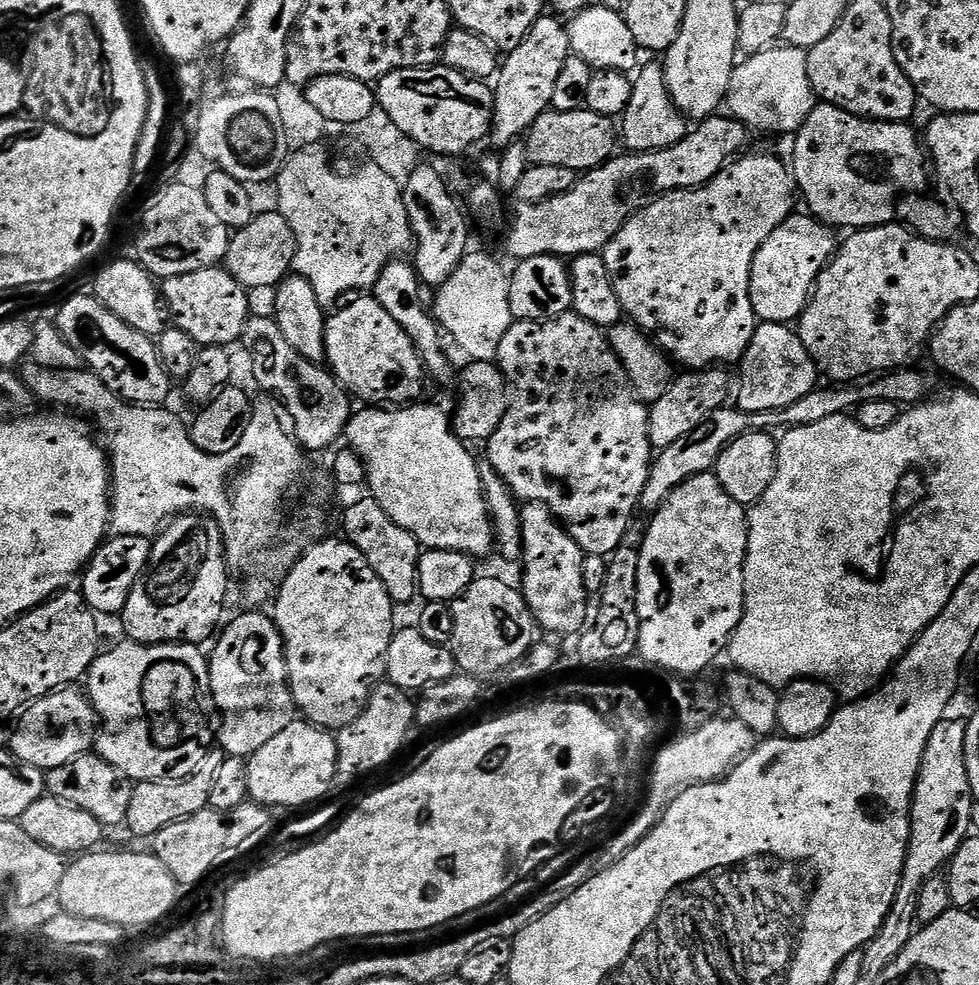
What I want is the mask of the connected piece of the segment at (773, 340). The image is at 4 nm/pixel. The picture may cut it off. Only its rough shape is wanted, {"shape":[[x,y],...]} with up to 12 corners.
{"shape":[[757,323],[739,361],[743,412],[794,406],[818,387],[799,331]]}

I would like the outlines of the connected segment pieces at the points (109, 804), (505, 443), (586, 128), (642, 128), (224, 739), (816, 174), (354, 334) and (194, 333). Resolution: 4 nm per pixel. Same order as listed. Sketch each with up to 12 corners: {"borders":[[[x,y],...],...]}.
{"borders":[[[98,754],[49,768],[46,788],[105,826],[128,818],[134,781]],[[518,320],[487,463],[611,557],[652,469],[601,329]],[[543,112],[523,141],[529,165],[591,170],[611,160],[609,117]],[[663,63],[635,73],[622,117],[628,152],[657,152],[690,131]],[[250,610],[208,677],[218,744],[250,757],[294,719],[284,640]],[[817,103],[792,148],[807,211],[881,228],[929,191],[911,123]],[[375,298],[324,325],[327,367],[357,401],[423,397],[420,351]],[[224,266],[170,276],[171,323],[201,346],[232,346],[249,289]]]}

